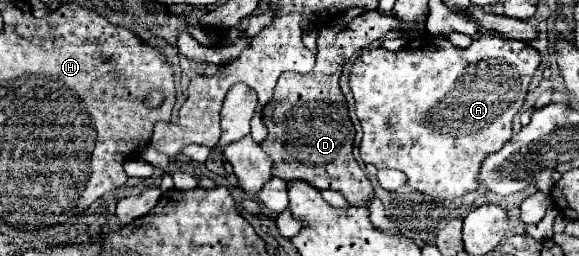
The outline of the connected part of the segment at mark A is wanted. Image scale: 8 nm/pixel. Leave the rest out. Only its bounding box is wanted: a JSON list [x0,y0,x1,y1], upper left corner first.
[349,32,537,198]

